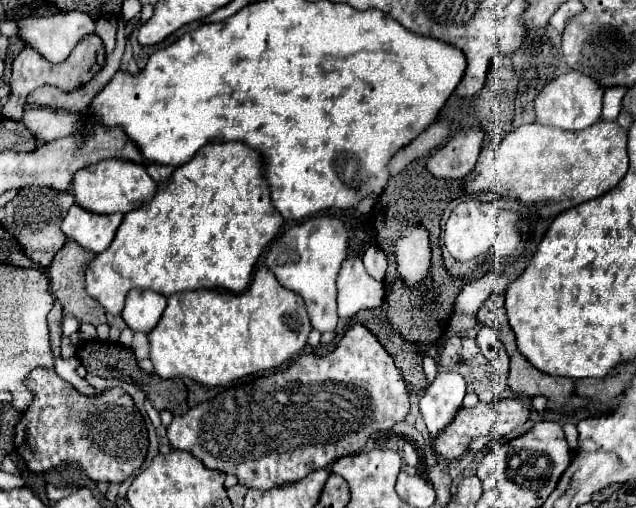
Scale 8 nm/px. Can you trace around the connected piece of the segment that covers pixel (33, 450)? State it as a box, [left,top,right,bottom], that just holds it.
[16,369,148,483]

